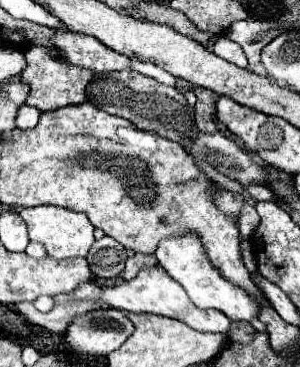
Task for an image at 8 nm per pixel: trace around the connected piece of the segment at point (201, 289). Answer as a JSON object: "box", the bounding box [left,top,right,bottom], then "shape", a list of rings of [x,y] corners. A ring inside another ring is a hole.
{"box":[154,232,260,320],"shape":[[[186,232],[178,238],[164,238],[158,244],[158,250],[154,252],[158,264],[176,280],[184,286],[184,290],[188,292],[190,300],[198,306],[198,308],[216,308],[222,310],[230,320],[254,320],[258,318],[258,310],[260,310],[260,302],[258,298],[250,298],[250,294],[246,294],[240,286],[234,286],[234,282],[226,282],[222,278],[222,274],[218,274],[218,270],[214,270],[214,264],[210,260],[206,260],[206,250],[202,250],[202,242],[196,234]]]}

